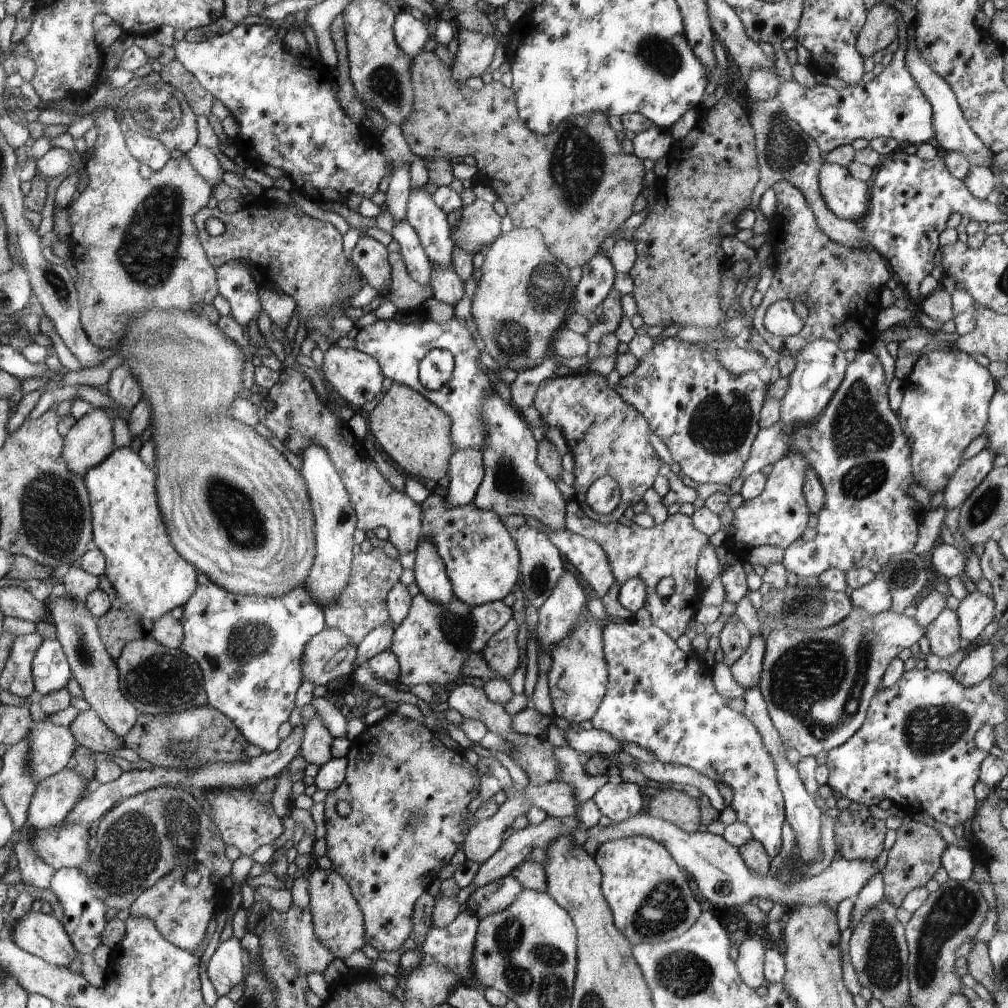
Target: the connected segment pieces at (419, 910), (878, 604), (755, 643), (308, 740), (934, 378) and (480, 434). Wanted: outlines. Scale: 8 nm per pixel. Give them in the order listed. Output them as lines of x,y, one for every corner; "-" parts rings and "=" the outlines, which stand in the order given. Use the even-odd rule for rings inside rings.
429,891
418,898
411,916
412,932
410,932
410,936
403,942
402,946
395,950
396,952
405,953
421,947
421,944
426,940
428,931
433,927
432,913
436,901
436,898
=
878,576
870,584
849,591
849,595
854,607
861,608
873,615
888,611
891,607
890,589
884,579
=
754,635
746,652
730,667
733,677
746,689
759,684
763,671
765,636
=
316,714
305,724
299,755
307,764
320,768
333,758
332,744
335,738
=
958,348
919,356
905,381
897,415
910,443
911,469
915,482
935,494
960,466
966,447
983,434
997,382
986,367
=
456,316
443,325
438,325
427,319
422,326
405,325
393,318
378,319
375,324
372,323
372,325
361,328
355,341
357,342
356,349
363,353
369,353
381,363
381,371
385,373
386,378
421,393
422,396
433,401
438,408
451,416
451,436
454,448
481,450
485,443
485,424
481,419
481,404
488,395
496,393
496,389
492,388
486,372
476,365
476,360
483,359
484,362
487,362
487,358
484,351
476,347
476,341
472,334
461,320
456,319
-
432,349
449,350
455,362
451,379
437,391
424,388
419,379
419,362

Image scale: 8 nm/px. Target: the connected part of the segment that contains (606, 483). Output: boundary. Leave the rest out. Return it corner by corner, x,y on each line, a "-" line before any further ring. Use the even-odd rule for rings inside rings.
602,476
586,491
586,502
599,515
611,513
621,501
618,482
611,476

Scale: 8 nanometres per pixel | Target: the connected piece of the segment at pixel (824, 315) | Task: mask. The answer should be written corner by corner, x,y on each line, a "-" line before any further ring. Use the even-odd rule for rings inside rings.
787,180
776,181
771,189
776,193
776,210
769,220
768,242
771,244
771,255
775,260
773,279
768,291
763,296
760,305
754,309
751,324
758,334
777,350
781,356
795,357
808,343
815,340
826,339
835,342
843,351
855,350
856,352
873,347
875,339
882,339
886,344
897,341
897,334
904,326
894,325
889,329
876,331
876,316
883,308
880,303
880,293
885,288
886,281
890,278
890,270
882,257
874,249
851,249
844,245
832,242
824,231
818,226
816,217
809,207
805,196
-
799,298
809,309
802,330
797,335
781,337
773,335
766,330
763,318
768,307
777,300
794,301

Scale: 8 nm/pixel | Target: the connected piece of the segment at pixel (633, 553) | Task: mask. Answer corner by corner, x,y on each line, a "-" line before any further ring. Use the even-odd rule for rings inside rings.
573,498
567,504
565,528
574,534
598,543
604,549
615,581
619,582
620,585
636,577
644,582
647,588
647,599
643,607
650,612
654,625
658,625
661,629
664,629
671,637
674,637
674,640
678,640
678,638
684,634
688,622
692,620
692,616
694,616
696,610
700,608
700,596
696,594
696,592
698,592
699,577
697,575
697,562
702,551
705,550
705,546
709,543
709,537
697,528
694,528
691,517
682,513
676,513
670,515
662,524
655,524
651,528
642,528
636,524
624,526
617,521
599,523
587,517
585,512
582,512
581,505
-
664,576
670,576
675,582
674,593
668,598
659,596
656,593
656,584
658,584

